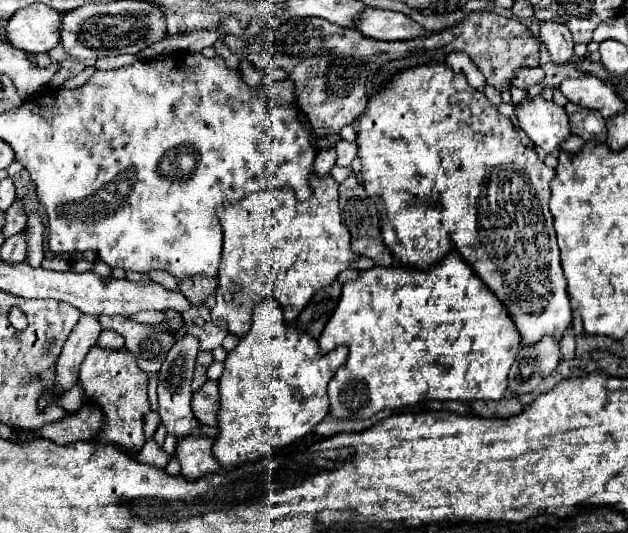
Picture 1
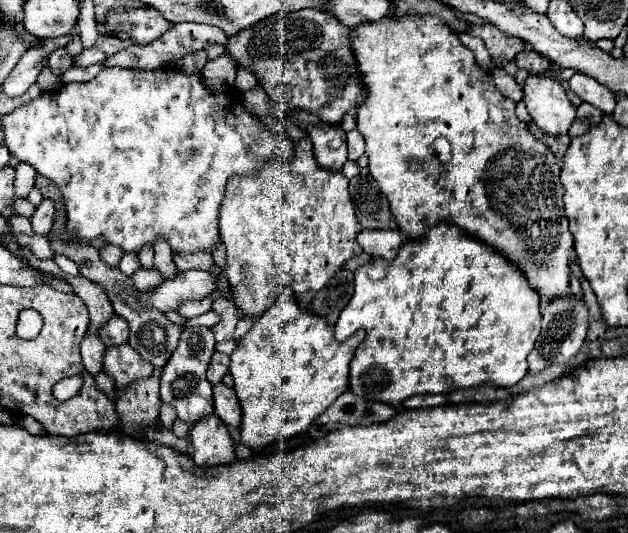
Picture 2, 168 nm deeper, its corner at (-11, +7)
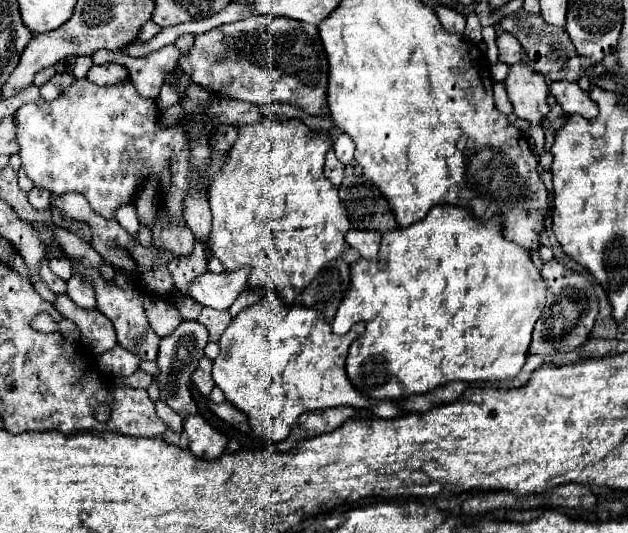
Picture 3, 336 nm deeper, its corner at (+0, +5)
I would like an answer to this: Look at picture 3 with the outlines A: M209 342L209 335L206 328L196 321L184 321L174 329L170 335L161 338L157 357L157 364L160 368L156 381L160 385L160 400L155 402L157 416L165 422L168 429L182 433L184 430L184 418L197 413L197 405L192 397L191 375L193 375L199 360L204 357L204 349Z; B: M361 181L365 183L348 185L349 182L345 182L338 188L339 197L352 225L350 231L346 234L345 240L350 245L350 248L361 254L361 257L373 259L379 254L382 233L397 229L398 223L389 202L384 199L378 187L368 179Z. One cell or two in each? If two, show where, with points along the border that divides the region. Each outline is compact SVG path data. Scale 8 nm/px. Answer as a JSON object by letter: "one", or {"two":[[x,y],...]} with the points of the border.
{"A":{"two":[[160,400],[166,402],[183,418]]},"B":{"two":[[352,228],[377,230],[381,234]]}}

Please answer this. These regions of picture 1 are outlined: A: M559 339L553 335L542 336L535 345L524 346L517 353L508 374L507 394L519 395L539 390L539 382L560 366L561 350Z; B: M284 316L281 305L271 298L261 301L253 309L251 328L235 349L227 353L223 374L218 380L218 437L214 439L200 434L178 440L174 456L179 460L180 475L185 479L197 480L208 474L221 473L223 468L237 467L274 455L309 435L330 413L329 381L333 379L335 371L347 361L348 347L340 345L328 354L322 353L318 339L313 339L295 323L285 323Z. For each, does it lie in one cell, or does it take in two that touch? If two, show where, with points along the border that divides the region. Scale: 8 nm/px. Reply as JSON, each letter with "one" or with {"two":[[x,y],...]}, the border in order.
{"A":"one","B":{"two":[[215,439],[211,449],[212,455],[223,467]]}}

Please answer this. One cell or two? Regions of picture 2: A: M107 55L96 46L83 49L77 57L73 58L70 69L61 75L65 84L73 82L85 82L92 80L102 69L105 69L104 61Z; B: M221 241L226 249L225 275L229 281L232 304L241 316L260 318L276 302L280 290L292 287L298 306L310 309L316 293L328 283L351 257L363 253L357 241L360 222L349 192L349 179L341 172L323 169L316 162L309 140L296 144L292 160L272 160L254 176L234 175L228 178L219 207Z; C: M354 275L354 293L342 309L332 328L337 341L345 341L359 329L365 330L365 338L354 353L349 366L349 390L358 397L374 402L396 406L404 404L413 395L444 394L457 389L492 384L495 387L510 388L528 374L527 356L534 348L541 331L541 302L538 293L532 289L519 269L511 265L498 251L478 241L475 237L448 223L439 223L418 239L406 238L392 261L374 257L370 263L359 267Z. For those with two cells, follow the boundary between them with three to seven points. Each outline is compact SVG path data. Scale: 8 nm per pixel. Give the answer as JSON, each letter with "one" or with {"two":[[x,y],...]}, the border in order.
{"A":{"two":[[103,62],[98,61],[84,67],[75,66],[71,68]]},"B":"one","C":"one"}

